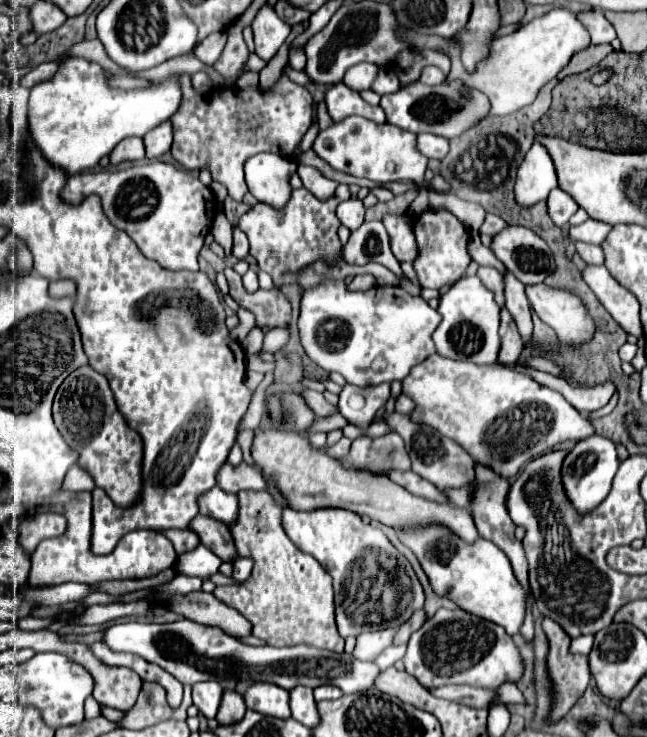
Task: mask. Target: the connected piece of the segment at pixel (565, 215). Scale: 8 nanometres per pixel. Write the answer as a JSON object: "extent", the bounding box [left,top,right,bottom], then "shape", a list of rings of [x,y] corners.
{"extent":[547,188,579,228],"shape":[[[561,188],[551,190],[547,198],[547,206],[549,206],[549,216],[559,228],[569,228],[569,218],[579,210],[575,200]]]}

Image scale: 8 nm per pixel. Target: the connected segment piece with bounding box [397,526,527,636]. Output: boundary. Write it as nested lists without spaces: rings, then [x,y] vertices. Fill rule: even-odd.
[[[443,526],[397,534],[415,552],[437,594],[449,596],[459,608],[503,626],[509,636],[519,634],[527,616],[527,592],[517,580],[509,558],[493,542],[479,538],[475,544],[467,544]]]

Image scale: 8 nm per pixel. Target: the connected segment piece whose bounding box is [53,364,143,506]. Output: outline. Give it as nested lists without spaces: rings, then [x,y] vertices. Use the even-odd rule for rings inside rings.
[[[89,364],[71,372],[55,394],[53,420],[71,448],[79,452],[79,464],[93,476],[95,486],[103,488],[115,504],[131,506],[141,490],[143,442],[119,412],[107,378]]]

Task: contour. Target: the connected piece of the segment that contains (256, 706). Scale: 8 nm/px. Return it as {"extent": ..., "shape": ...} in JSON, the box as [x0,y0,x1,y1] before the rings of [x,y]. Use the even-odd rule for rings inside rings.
{"extent":[245,682,291,718],"shape":[[[267,682],[253,684],[245,692],[245,704],[249,710],[273,716],[273,718],[291,718],[291,708],[289,708],[289,692]]]}

